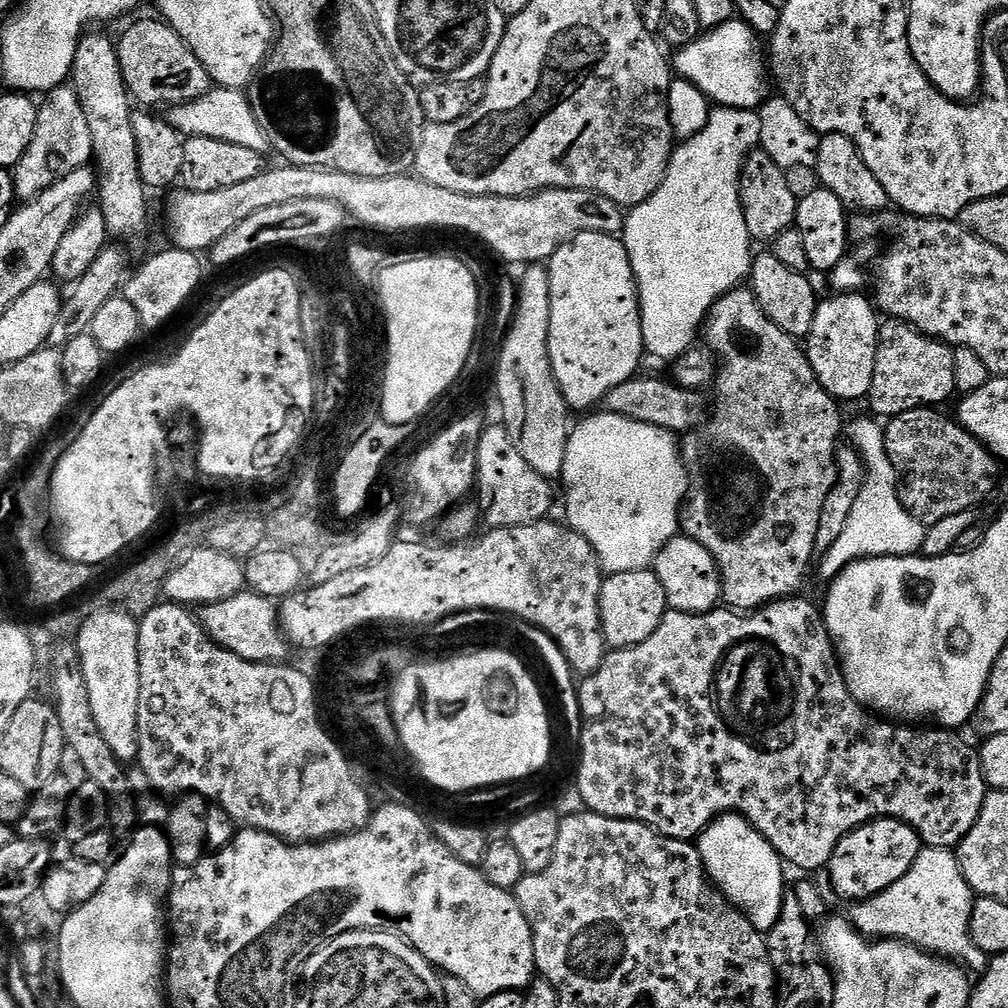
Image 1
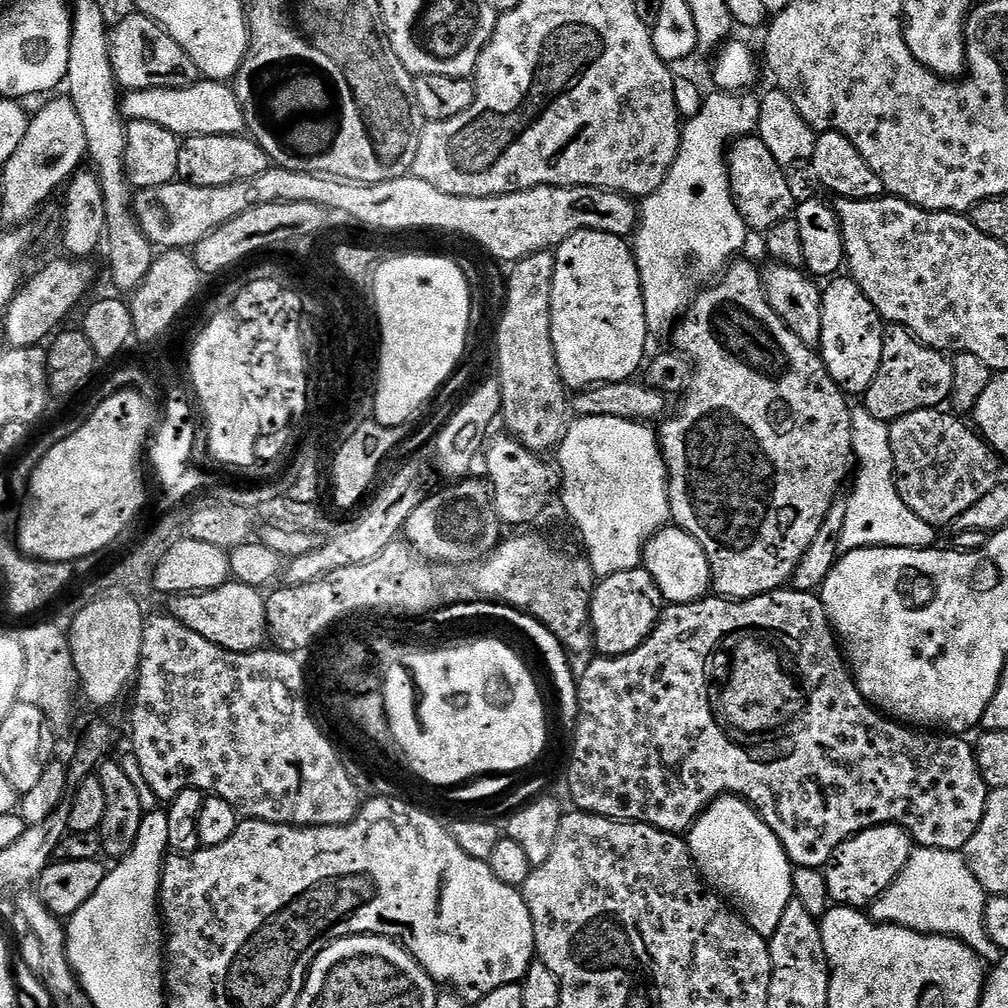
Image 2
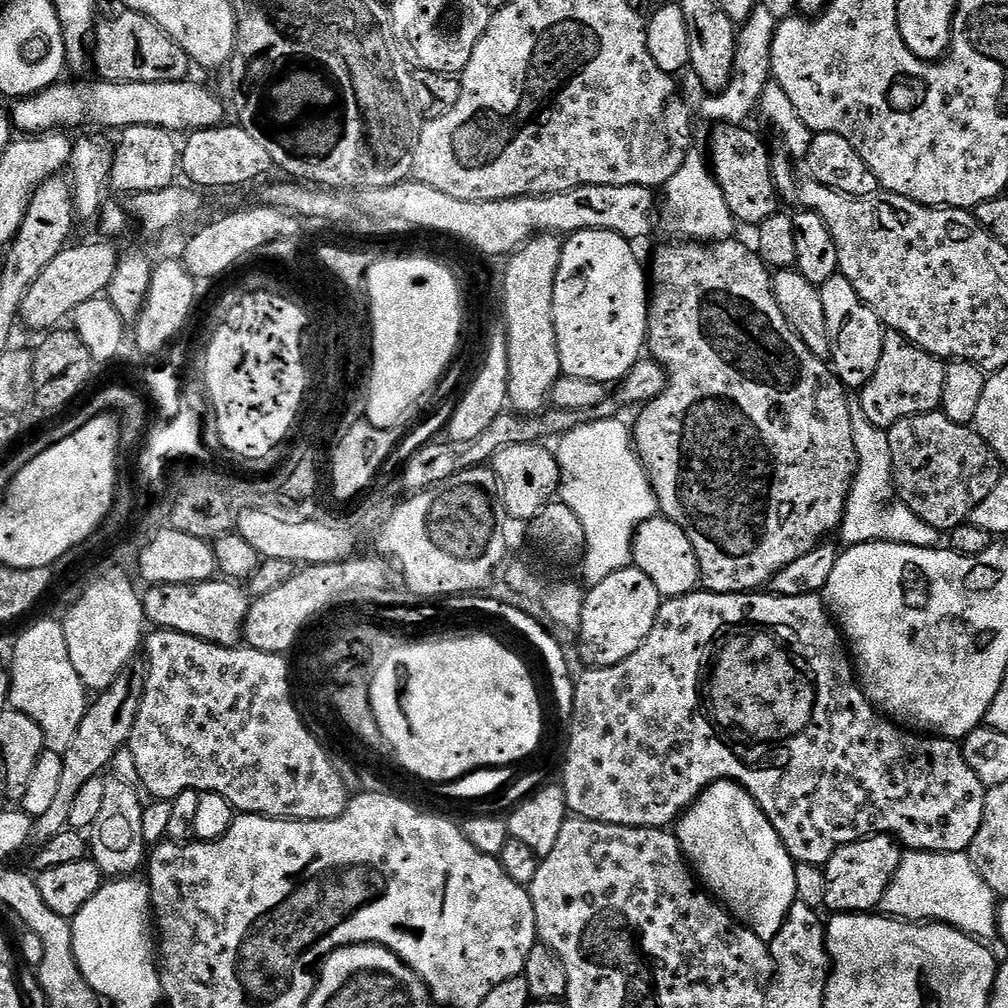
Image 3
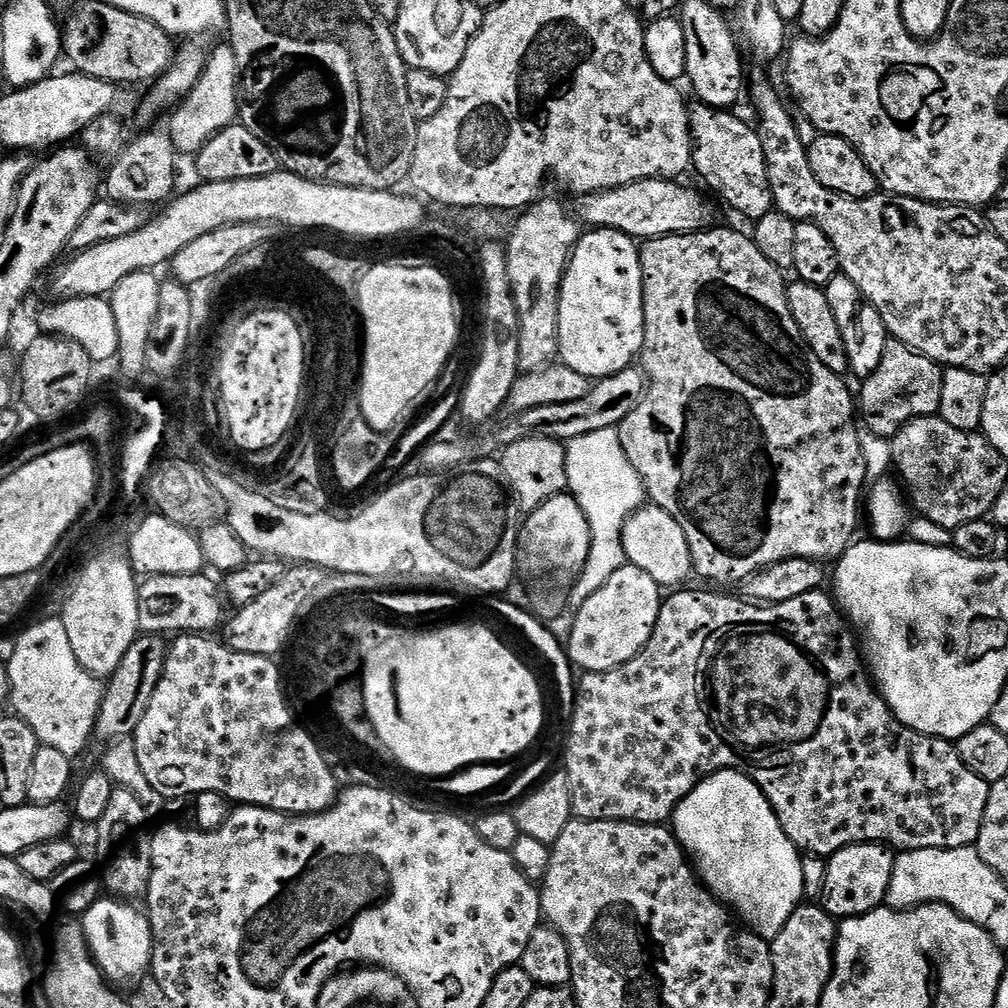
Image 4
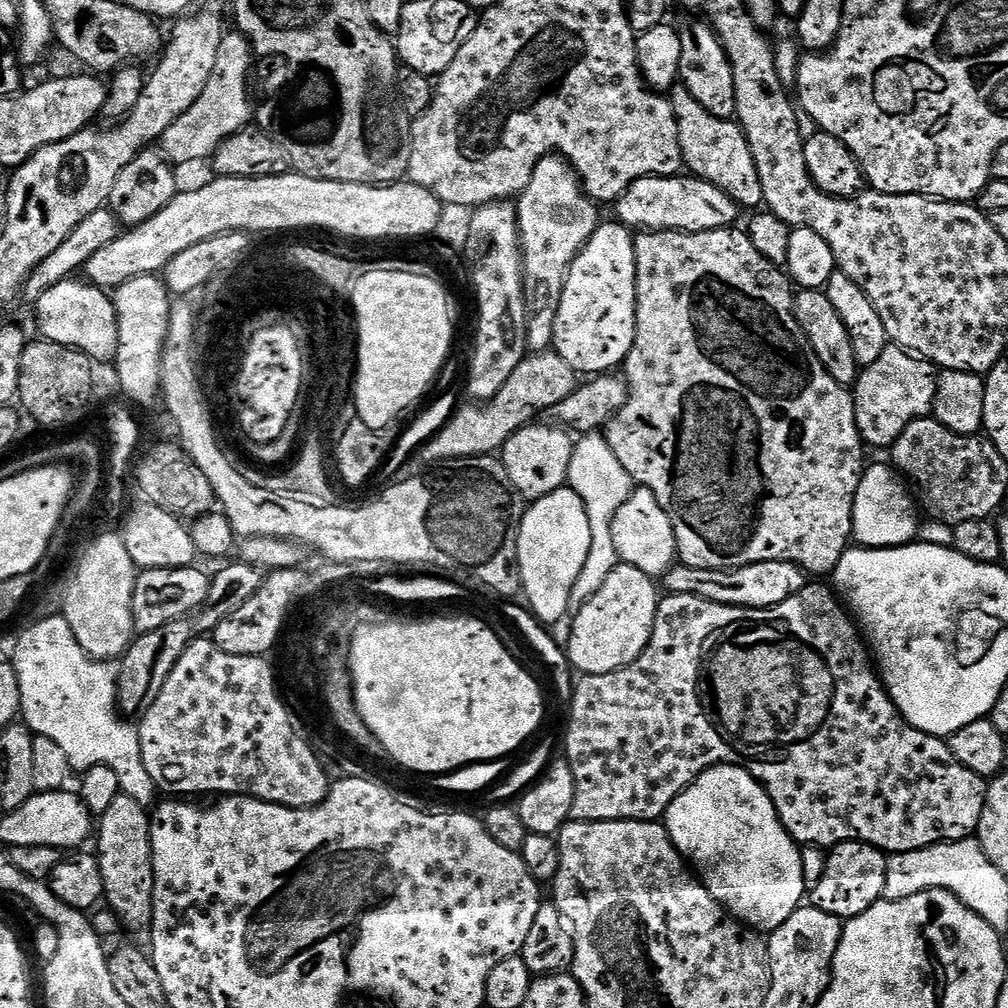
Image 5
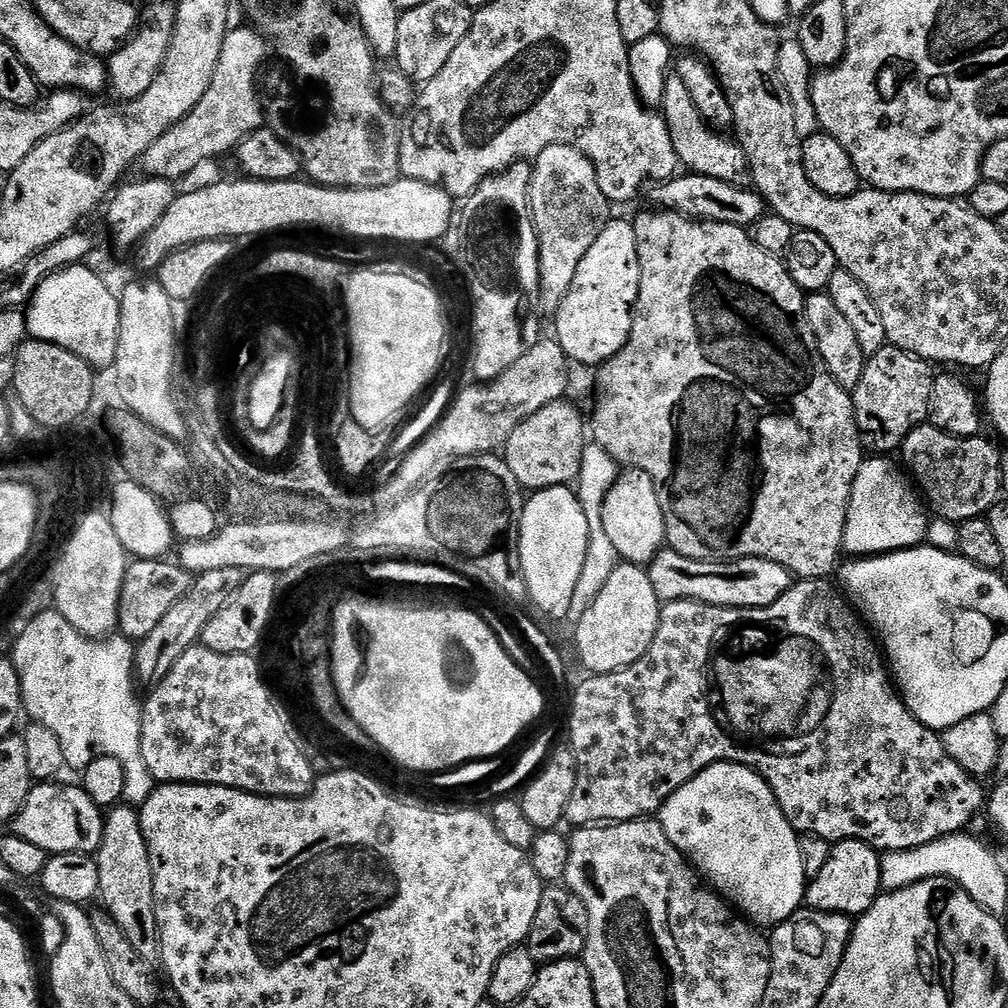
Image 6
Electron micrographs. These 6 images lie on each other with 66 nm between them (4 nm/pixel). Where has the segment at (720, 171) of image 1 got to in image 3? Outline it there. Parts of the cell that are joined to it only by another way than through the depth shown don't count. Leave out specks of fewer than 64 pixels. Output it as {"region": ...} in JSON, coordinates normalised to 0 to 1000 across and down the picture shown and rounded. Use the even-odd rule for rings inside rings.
{"region":[[[751,6],[744,14],[744,18],[733,29],[730,37],[730,70],[732,76],[727,78],[718,90],[706,93],[701,96],[698,103],[698,115],[702,119],[707,119],[707,124],[733,123],[737,124],[738,119],[752,107],[752,100],[758,91],[759,85],[766,74],[766,43],[770,34],[771,21],[764,10],[757,6]],[[693,149],[683,152],[681,161],[677,161],[677,169],[665,177],[661,184],[663,190],[663,206],[667,209],[667,226],[676,230],[676,235],[687,240],[713,240],[725,238],[731,233],[732,220],[724,212],[724,204],[720,204],[720,196],[716,192],[716,185],[706,175],[703,160]]]}

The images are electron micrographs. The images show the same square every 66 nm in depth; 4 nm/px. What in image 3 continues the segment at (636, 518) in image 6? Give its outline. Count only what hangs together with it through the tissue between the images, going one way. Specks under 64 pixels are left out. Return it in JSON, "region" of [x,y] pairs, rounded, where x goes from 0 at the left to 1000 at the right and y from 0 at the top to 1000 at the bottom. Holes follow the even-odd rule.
{"region":[[[658,510],[648,512],[631,524],[631,533],[627,535],[627,560],[635,563],[637,569],[645,573],[645,577],[649,577],[659,593],[689,587],[696,575],[692,554],[688,550],[685,534],[681,534],[677,522],[673,522]]]}

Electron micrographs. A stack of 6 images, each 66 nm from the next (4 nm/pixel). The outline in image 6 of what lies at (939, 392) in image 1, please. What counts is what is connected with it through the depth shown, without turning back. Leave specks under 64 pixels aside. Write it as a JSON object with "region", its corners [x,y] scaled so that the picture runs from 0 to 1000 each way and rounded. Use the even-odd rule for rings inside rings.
{"region":[[[879,343],[861,354],[855,379],[843,390],[858,445],[869,450],[885,450],[897,437],[923,413],[923,395],[927,387],[927,365],[922,358],[894,345]]]}

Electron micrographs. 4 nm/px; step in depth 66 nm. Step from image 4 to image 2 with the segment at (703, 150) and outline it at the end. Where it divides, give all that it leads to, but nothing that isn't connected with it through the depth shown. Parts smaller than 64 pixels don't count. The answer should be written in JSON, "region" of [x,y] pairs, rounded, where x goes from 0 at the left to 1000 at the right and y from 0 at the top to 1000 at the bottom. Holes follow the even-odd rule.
{"region":[[[753,134],[737,135],[735,139],[727,139],[722,148],[722,176],[724,188],[730,201],[732,212],[736,212],[738,221],[743,227],[761,231],[772,220],[783,217],[787,213],[792,201],[792,194],[786,191],[782,184],[779,168],[764,153],[760,141],[754,139]]]}

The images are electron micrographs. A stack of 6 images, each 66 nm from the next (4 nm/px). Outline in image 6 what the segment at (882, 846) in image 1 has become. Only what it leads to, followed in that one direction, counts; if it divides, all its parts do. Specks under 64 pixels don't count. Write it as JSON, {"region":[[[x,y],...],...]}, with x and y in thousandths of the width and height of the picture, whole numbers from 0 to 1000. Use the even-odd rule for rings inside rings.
{"region":[[[831,833],[825,837],[823,851],[812,866],[812,871],[800,877],[800,897],[807,905],[834,905],[842,911],[852,911],[867,899],[875,887],[874,846],[857,833]]]}

